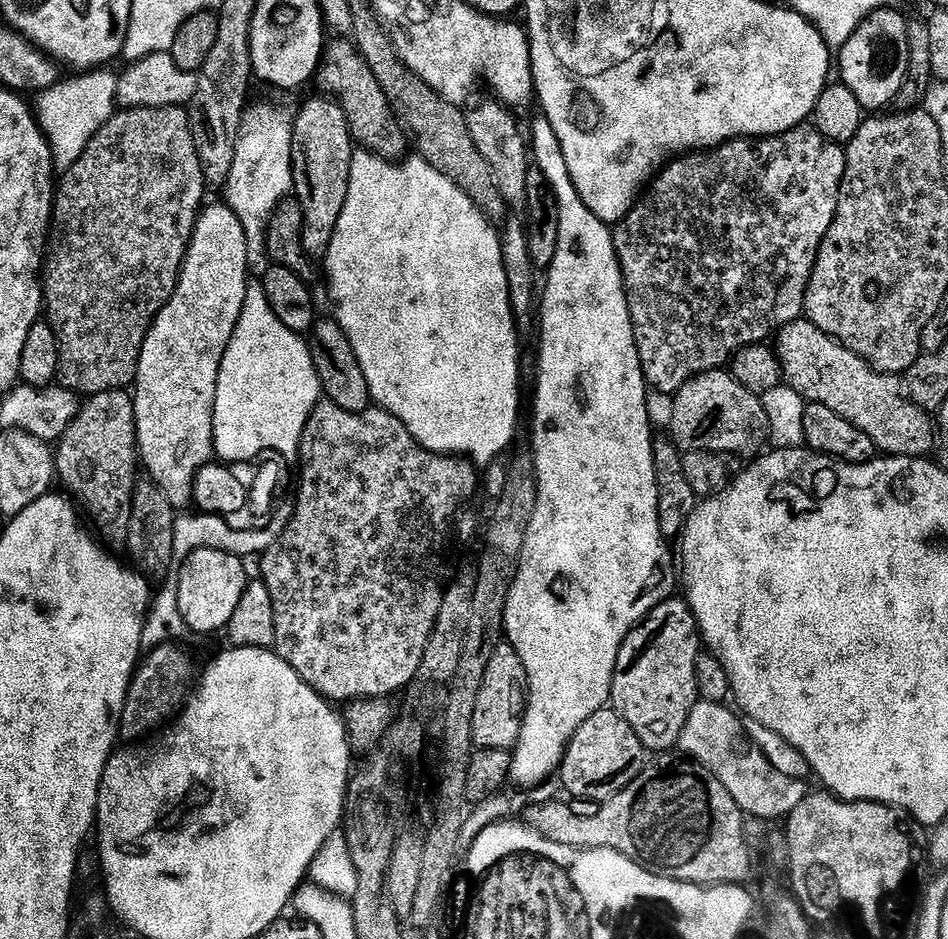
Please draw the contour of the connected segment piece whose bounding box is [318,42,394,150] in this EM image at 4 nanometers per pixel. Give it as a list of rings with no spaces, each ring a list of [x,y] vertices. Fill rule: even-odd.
[[[329,43],[322,58],[323,67],[319,69],[318,81],[335,99],[348,116],[348,123],[352,129],[352,138],[357,145],[368,150],[379,149],[379,144],[388,136],[388,127],[392,128],[394,121],[392,108],[383,96],[381,86],[371,73],[356,48],[351,43]]]

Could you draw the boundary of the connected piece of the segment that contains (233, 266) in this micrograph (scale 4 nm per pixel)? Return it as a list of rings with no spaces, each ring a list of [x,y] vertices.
[[[224,202],[201,207],[192,230],[192,241],[180,267],[174,294],[156,315],[144,339],[134,381],[134,414],[138,460],[147,475],[170,498],[173,508],[180,510],[194,500],[192,487],[202,465],[213,459],[212,415],[214,394],[218,390],[218,370],[226,346],[238,326],[242,306],[246,302],[246,286],[250,275],[246,262],[246,233],[234,210]]]

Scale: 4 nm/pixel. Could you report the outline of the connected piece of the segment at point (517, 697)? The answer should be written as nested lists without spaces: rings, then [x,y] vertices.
[[[502,642],[490,658],[490,666],[486,666],[486,678],[482,678],[482,690],[478,690],[478,703],[474,705],[473,745],[476,748],[515,749],[524,721],[524,705],[527,702],[526,666],[522,666],[518,650],[514,650],[512,644]]]

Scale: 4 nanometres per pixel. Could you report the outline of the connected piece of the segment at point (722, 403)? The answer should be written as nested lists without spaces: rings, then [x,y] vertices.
[[[731,371],[703,372],[683,384],[674,393],[672,400],[674,418],[670,439],[681,453],[710,450],[741,458],[756,458],[765,451],[769,443],[766,410],[763,409],[761,397],[750,394],[746,386],[732,377]]]

